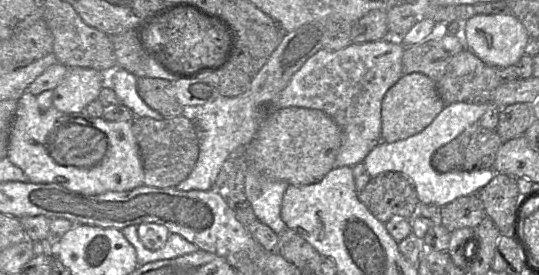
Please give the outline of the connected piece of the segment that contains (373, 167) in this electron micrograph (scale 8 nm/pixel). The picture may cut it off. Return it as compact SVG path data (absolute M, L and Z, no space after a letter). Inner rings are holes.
M457 102L446 105L420 133L396 142L381 141L365 157L363 165L371 177L387 171L405 174L414 184L419 202L423 204L433 204L441 208L456 198L477 194L494 177L493 169L437 173L429 165L429 158L439 147L453 140L465 129L477 125L481 116L495 107L488 102Z

